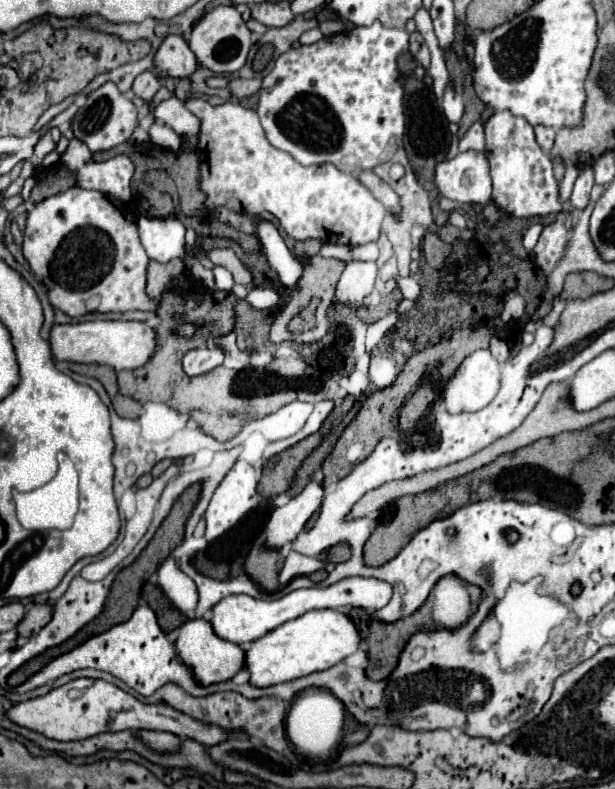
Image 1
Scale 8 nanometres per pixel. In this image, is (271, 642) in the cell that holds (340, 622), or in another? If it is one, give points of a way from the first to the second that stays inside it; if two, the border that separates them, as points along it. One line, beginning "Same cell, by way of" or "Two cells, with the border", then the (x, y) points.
Same cell, by way of (308, 634)

